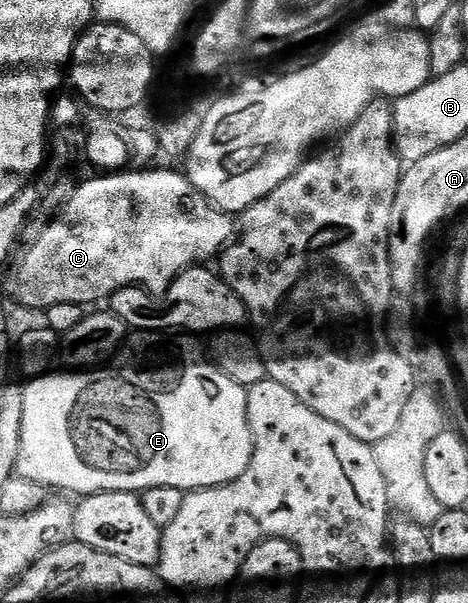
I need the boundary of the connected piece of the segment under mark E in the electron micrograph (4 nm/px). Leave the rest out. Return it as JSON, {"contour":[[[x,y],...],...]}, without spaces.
{"contour":[[[146,332],[134,337],[129,339],[128,345],[121,351],[122,358],[126,361],[123,366],[110,366],[107,370],[90,368],[85,372],[66,372],[70,374],[46,374],[43,378],[34,378],[27,384],[26,391],[22,394],[22,408],[20,407],[19,436],[21,442],[16,469],[17,477],[27,478],[36,484],[44,484],[47,488],[54,489],[55,486],[58,490],[71,490],[72,493],[78,494],[77,496],[85,496],[102,494],[106,490],[141,492],[148,488],[160,488],[161,486],[180,488],[183,492],[203,490],[209,486],[223,486],[234,482],[245,472],[254,451],[254,437],[250,431],[246,411],[247,387],[237,386],[227,374],[223,374],[218,369],[209,357],[206,359],[194,347],[193,337],[171,336],[166,332]]]}

